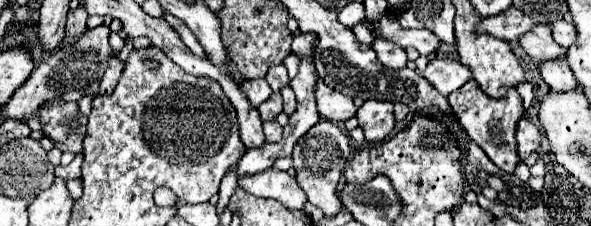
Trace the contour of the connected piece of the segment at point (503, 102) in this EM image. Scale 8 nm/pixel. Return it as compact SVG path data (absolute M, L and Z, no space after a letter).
M470 79L466 85L462 85L458 91L454 91L448 97L448 101L452 105L452 111L460 119L460 125L468 133L468 137L474 143L478 143L484 149L484 153L502 171L512 173L520 161L518 151L516 151L516 139L514 139L516 137L516 123L524 115L524 107L522 107L522 99L520 99L518 89L512 87L508 91L508 95L504 95L504 99L488 99L488 95L484 95L484 91L480 91L478 83L474 79Z

